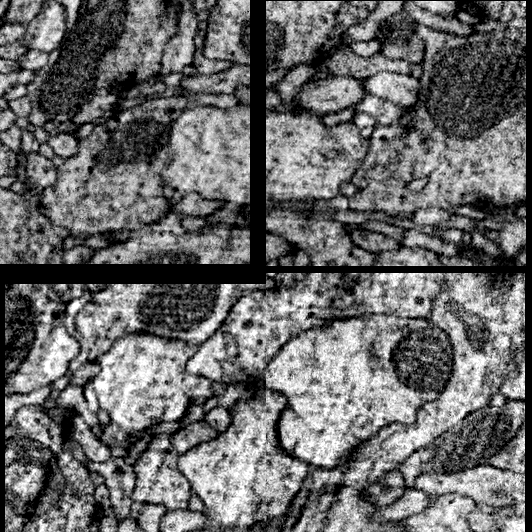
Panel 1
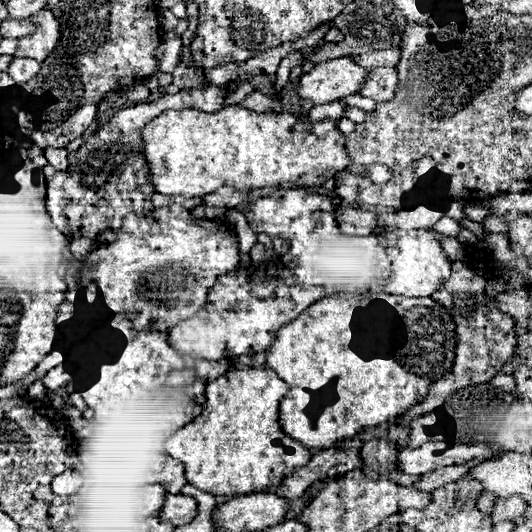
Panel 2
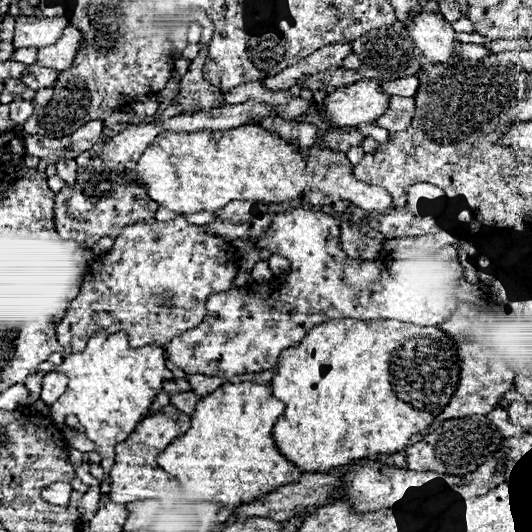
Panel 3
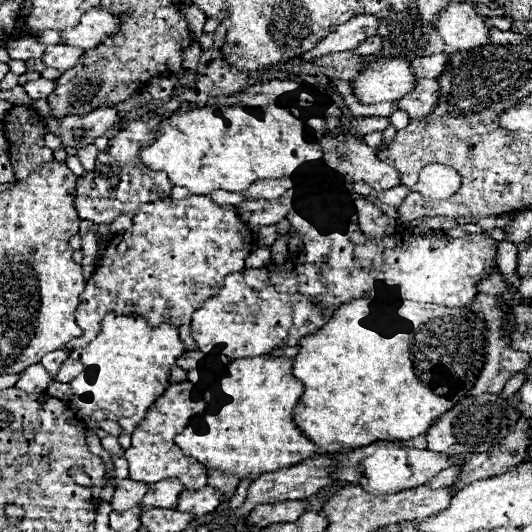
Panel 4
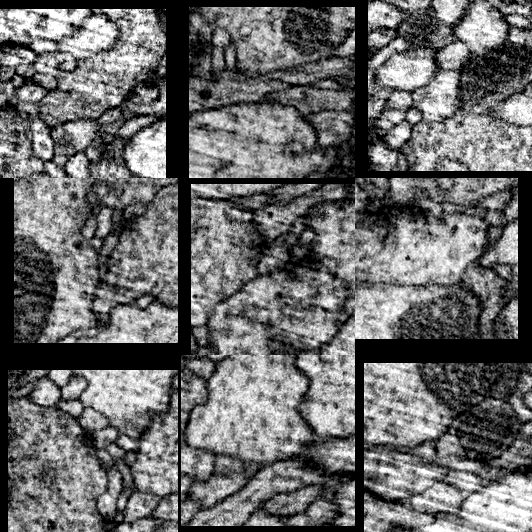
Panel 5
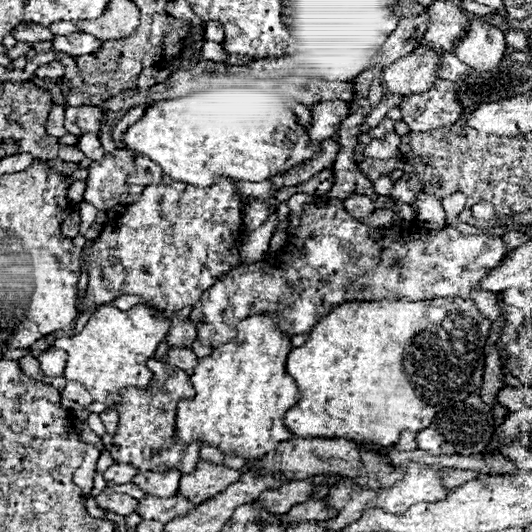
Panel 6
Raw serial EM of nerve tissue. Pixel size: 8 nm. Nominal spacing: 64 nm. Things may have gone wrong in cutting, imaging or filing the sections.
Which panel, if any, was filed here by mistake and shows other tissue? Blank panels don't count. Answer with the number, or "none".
none

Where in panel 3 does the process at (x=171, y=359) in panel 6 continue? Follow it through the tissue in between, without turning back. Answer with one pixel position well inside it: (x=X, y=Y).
(x=187, y=401)

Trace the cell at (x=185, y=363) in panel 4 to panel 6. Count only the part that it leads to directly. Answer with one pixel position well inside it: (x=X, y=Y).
(x=183, y=333)

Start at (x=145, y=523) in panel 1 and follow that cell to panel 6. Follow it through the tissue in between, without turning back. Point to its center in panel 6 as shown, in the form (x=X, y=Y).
(x=161, y=485)

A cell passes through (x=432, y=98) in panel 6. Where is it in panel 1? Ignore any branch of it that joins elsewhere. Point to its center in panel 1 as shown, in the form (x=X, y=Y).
(x=403, y=91)

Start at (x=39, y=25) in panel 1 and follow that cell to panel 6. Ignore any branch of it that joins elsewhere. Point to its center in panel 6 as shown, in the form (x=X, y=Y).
(x=122, y=19)

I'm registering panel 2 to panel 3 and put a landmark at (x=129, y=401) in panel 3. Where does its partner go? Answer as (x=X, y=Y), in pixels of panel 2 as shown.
(x=135, y=386)

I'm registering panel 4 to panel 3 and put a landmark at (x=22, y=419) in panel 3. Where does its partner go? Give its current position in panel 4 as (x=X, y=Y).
(x=40, y=400)

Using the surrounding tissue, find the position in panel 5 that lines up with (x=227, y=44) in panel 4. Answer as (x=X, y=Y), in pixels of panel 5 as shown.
(x=239, y=50)

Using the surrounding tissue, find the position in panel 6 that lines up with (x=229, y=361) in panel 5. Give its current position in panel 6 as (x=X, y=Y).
(x=217, y=361)

